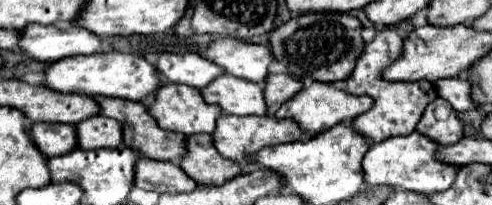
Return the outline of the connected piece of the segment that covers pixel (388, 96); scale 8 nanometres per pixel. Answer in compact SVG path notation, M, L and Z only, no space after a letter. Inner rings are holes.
M397 26L391 28L377 28L375 38L365 46L365 52L361 56L361 60L357 60L357 68L353 70L353 76L349 76L347 80L347 92L361 96L367 94L375 100L375 106L357 116L351 124L365 134L367 138L371 138L375 144L379 140L387 140L393 136L407 136L415 130L417 122L423 116L423 110L429 102L433 102L437 98L435 86L429 80L417 80L417 82L389 82L383 78L383 70L387 66L391 66L397 56L403 56L403 40L405 36L401 36L401 30Z

